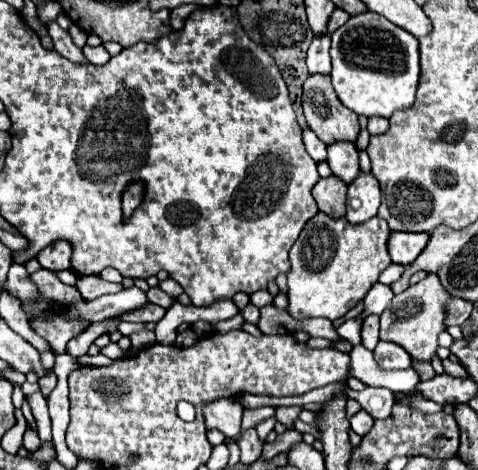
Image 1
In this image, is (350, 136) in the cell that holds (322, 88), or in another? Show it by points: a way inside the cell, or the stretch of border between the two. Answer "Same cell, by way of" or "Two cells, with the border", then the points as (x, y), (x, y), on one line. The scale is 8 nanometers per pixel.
Same cell, by way of (328, 94)

